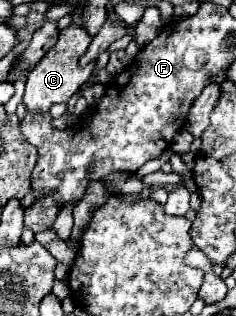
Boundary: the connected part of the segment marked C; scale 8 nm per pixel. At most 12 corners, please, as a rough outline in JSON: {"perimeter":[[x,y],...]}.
{"perimeter":[[76,23],[28,75],[28,111],[48,111],[90,79],[78,61],[90,33]]}

